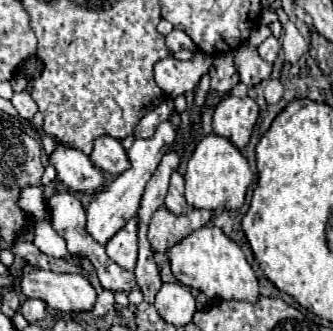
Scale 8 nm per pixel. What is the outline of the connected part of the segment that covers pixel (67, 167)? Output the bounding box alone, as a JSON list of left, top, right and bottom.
[49,143,103,193]

